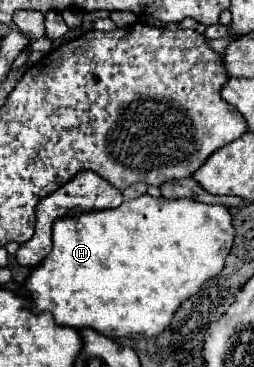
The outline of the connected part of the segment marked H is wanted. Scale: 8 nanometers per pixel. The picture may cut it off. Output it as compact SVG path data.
M142 195L134 201L124 201L116 209L88 211L56 219L52 251L32 269L30 277L24 281L24 289L30 305L38 311L52 313L58 325L74 329L90 327L110 339L134 335L154 337L170 325L174 311L192 297L206 279L212 279L222 271L232 241L232 215L224 205Z

